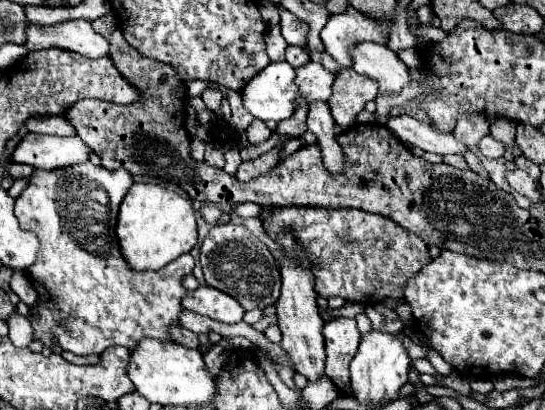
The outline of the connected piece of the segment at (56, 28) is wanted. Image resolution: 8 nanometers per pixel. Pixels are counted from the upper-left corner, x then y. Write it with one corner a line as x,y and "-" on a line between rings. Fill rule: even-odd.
73,19
63,21
55,25
39,25
39,23
27,23
27,43
25,47
29,51
39,49
65,49
75,51
83,57
105,57
109,47
107,39
103,39
99,33
93,31
91,23
85,19

